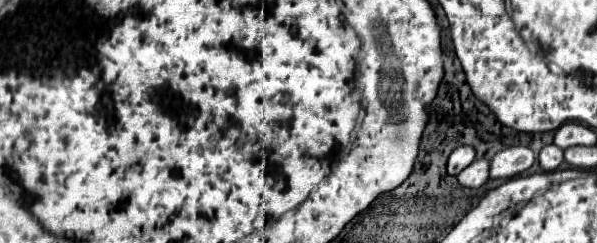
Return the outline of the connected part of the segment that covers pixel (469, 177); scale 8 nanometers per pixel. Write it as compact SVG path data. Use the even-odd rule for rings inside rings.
M477 159L473 161L469 167L465 167L459 175L457 175L459 183L463 187L481 187L487 179L489 179L489 161L487 159Z

